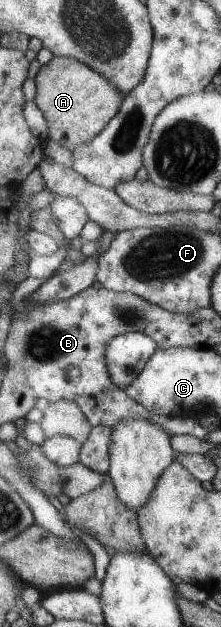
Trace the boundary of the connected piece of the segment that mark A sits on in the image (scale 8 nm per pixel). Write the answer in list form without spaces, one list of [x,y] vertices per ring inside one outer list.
[[[54,56],[42,65],[37,76],[35,100],[50,127],[50,139],[72,152],[81,144],[97,137],[119,113],[125,95],[110,79],[97,73],[78,59]]]

